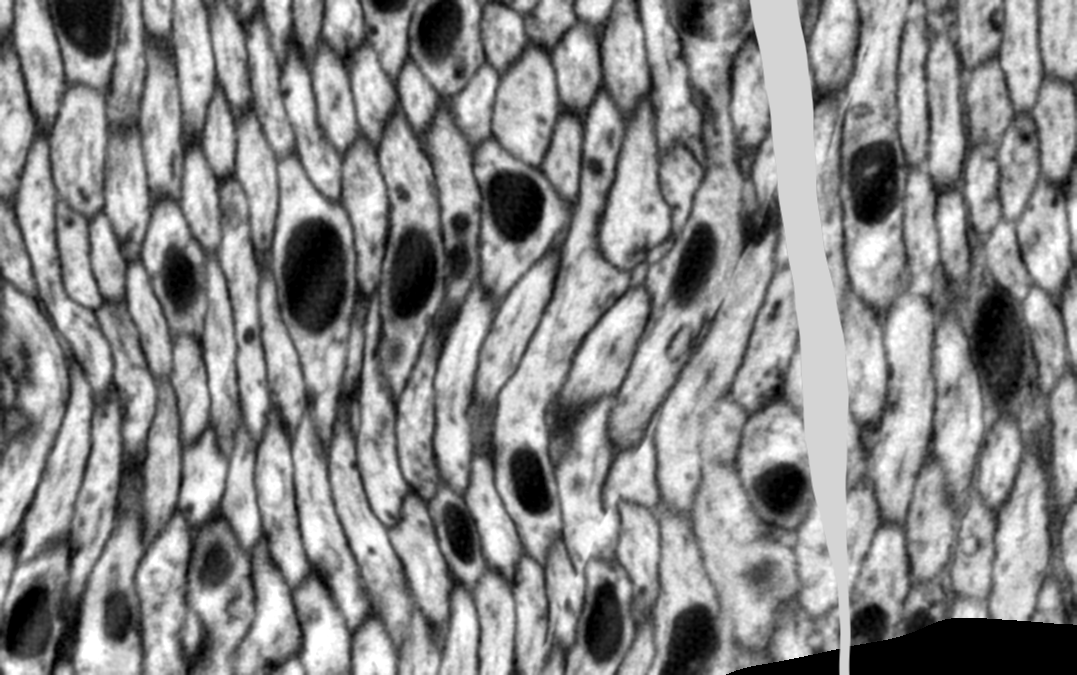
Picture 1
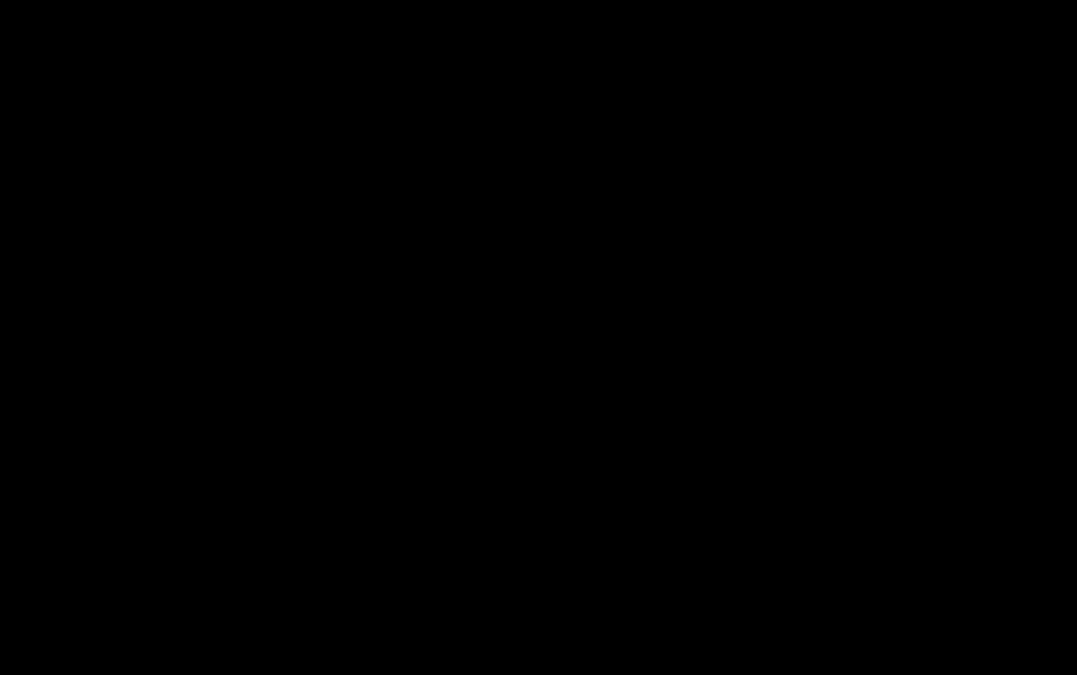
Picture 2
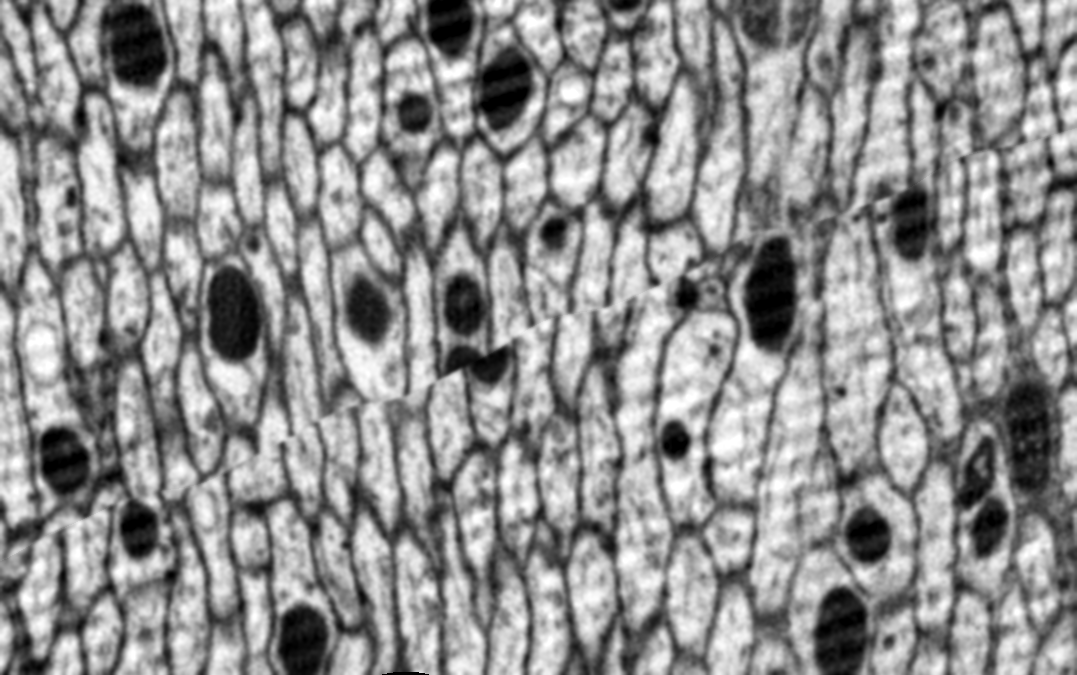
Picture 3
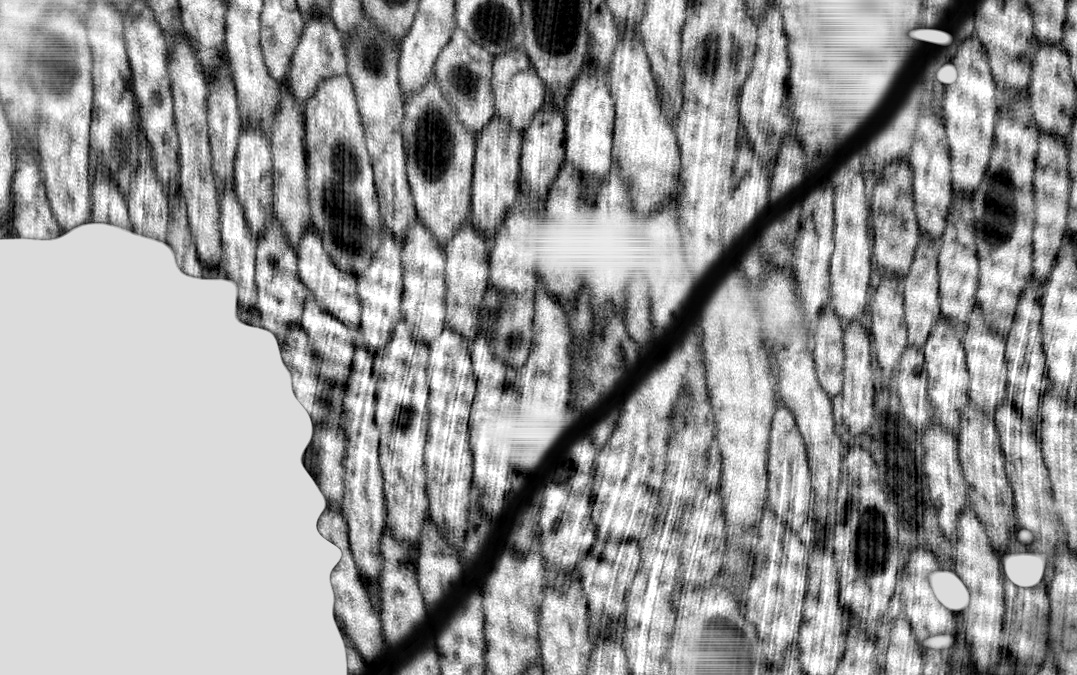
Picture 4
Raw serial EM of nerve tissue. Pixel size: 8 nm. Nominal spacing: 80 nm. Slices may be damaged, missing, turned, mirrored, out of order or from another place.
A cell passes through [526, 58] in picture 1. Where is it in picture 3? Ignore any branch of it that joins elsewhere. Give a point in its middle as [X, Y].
[575, 166]

